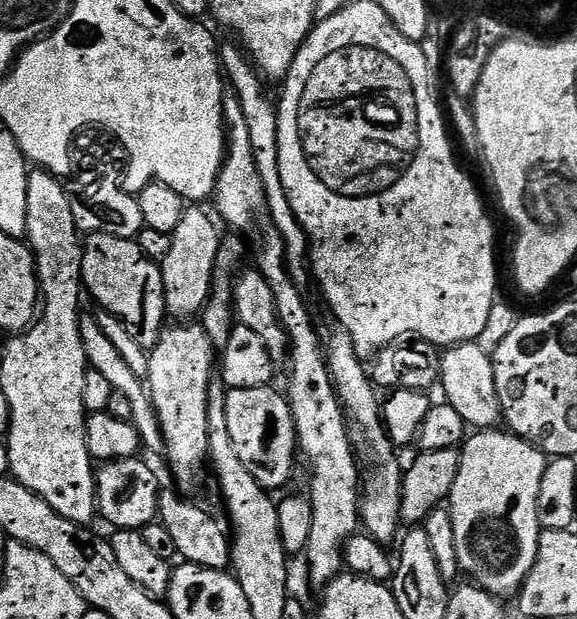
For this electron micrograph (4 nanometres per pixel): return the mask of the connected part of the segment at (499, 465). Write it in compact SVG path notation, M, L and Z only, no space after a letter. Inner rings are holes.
M490 428L480 432L470 433L460 447L459 453L461 455L459 476L455 476L455 484L451 488L447 499L448 511L451 516L451 528L455 528L455 556L457 557L457 563L461 566L461 574L464 577L469 577L466 579L470 583L483 587L488 594L494 595L498 599L505 600L508 594L513 596L520 591L522 584L527 580L527 576L535 564L535 556L539 552L539 540L541 539L542 528L539 524L537 505L539 504L539 484L543 484L543 472L547 465L547 458L546 455L542 454L530 442L526 442L525 439L519 438L516 434L506 432L501 428Z

